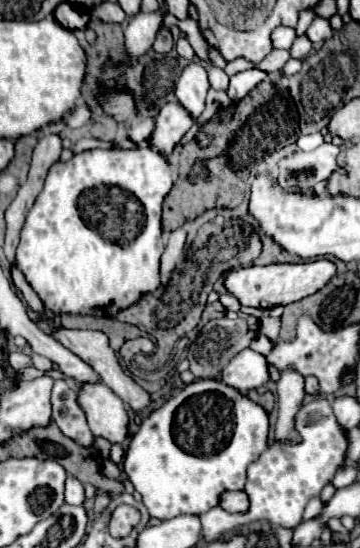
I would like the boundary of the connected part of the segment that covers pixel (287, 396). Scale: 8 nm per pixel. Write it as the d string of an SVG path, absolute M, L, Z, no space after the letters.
M291 368L281 370L281 378L277 382L277 400L279 400L279 420L275 426L275 436L279 440L297 440L297 432L293 432L293 416L305 398L303 390L305 378Z

